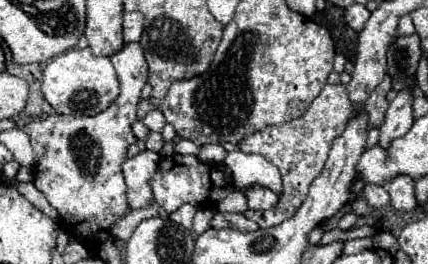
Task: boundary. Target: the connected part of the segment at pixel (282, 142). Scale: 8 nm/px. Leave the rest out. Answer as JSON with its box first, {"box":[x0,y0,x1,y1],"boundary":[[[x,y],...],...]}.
{"box":[239,78,391,228],"boundary":[[[385,78],[375,90],[373,94],[359,104],[353,104],[347,96],[347,88],[343,84],[327,84],[321,94],[311,102],[311,108],[287,122],[287,124],[279,124],[279,126],[267,126],[251,136],[245,136],[239,142],[241,152],[251,152],[251,154],[261,154],[265,160],[269,160],[271,164],[275,164],[281,172],[283,178],[283,192],[279,196],[279,202],[269,208],[269,210],[245,210],[243,216],[247,216],[249,220],[255,220],[261,228],[271,228],[281,224],[283,220],[295,216],[299,204],[303,204],[303,200],[307,198],[311,180],[315,180],[315,176],[319,176],[319,172],[323,170],[323,164],[327,160],[327,152],[331,150],[331,144],[335,140],[335,136],[339,136],[339,132],[343,132],[343,128],[347,126],[347,120],[353,120],[355,116],[359,116],[359,112],[367,112],[369,122],[367,128],[381,128],[383,124],[383,116],[387,112],[387,92],[391,90],[391,80]]]}

